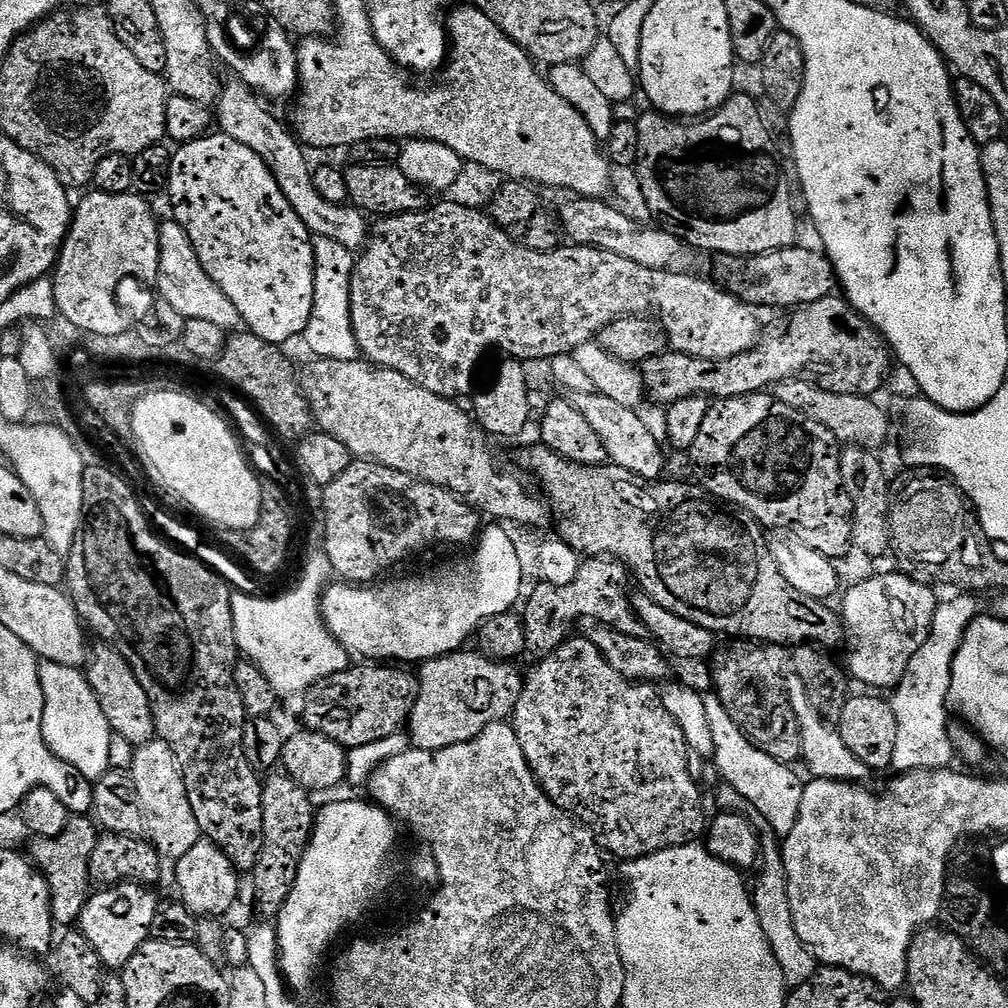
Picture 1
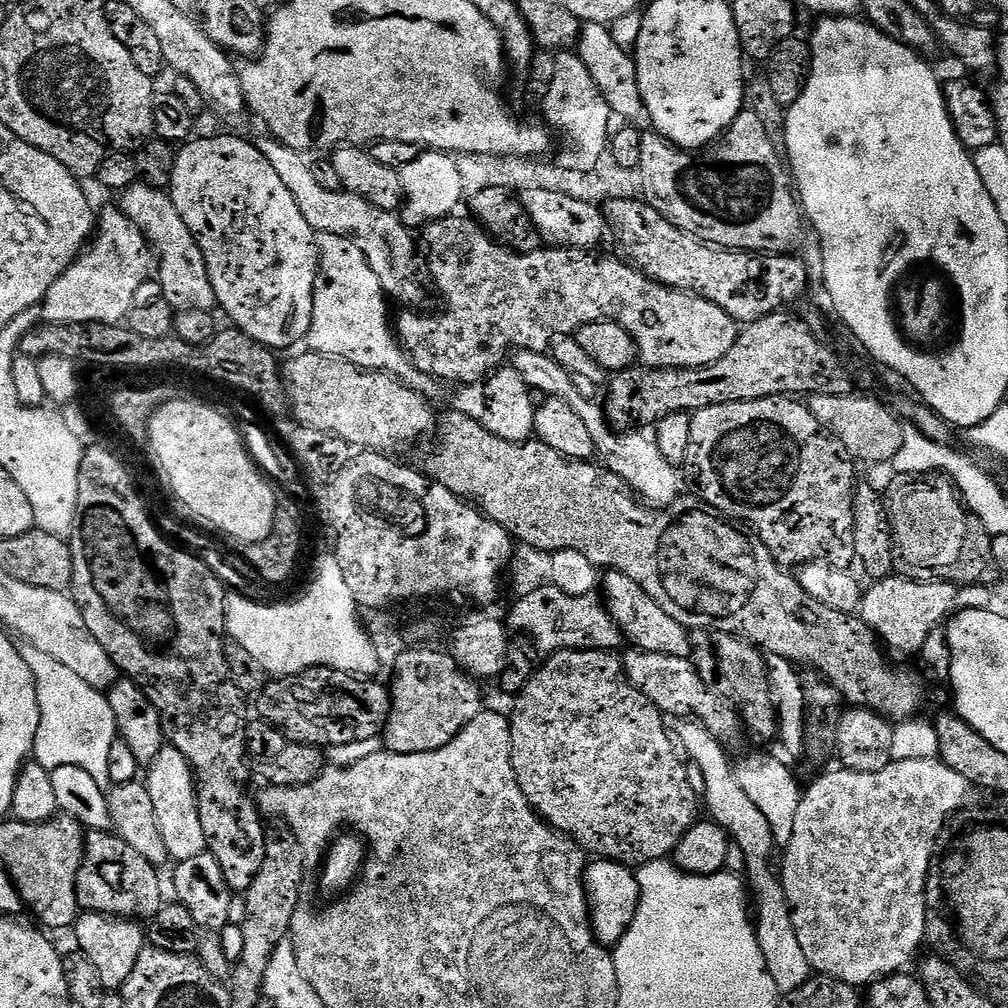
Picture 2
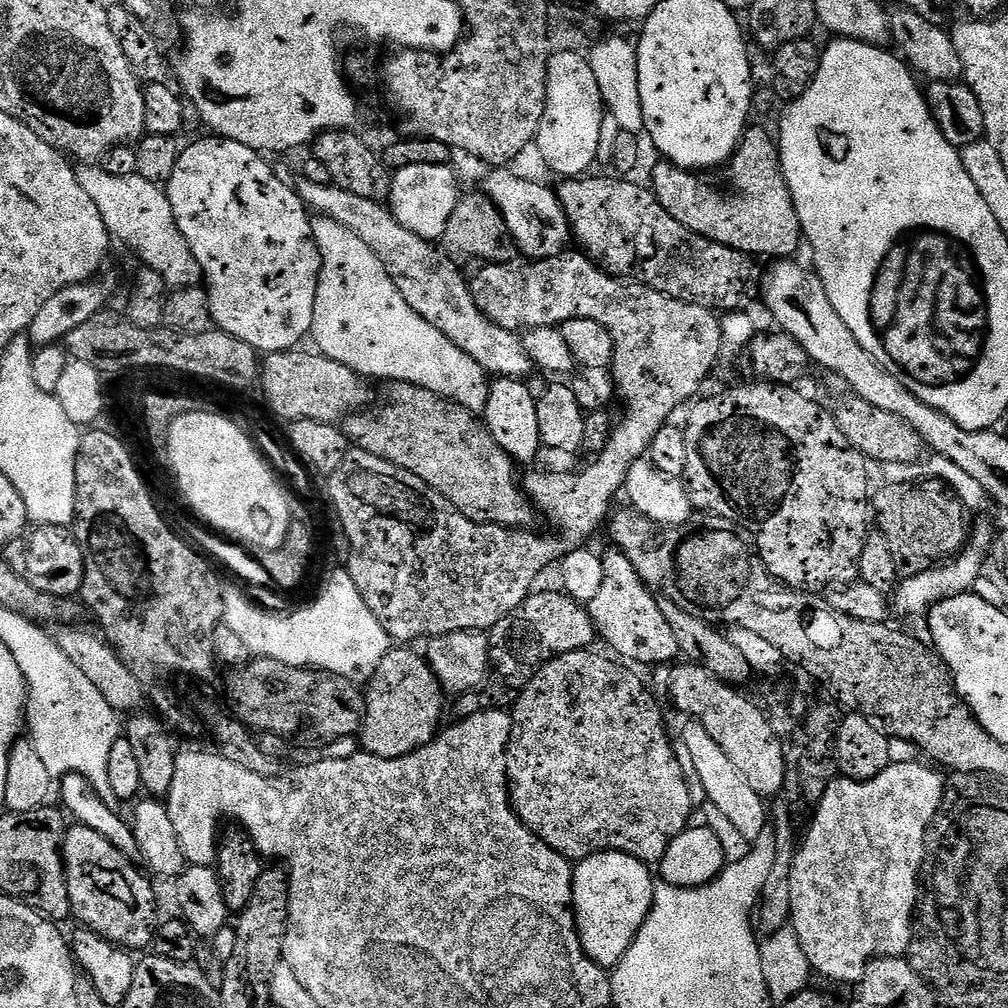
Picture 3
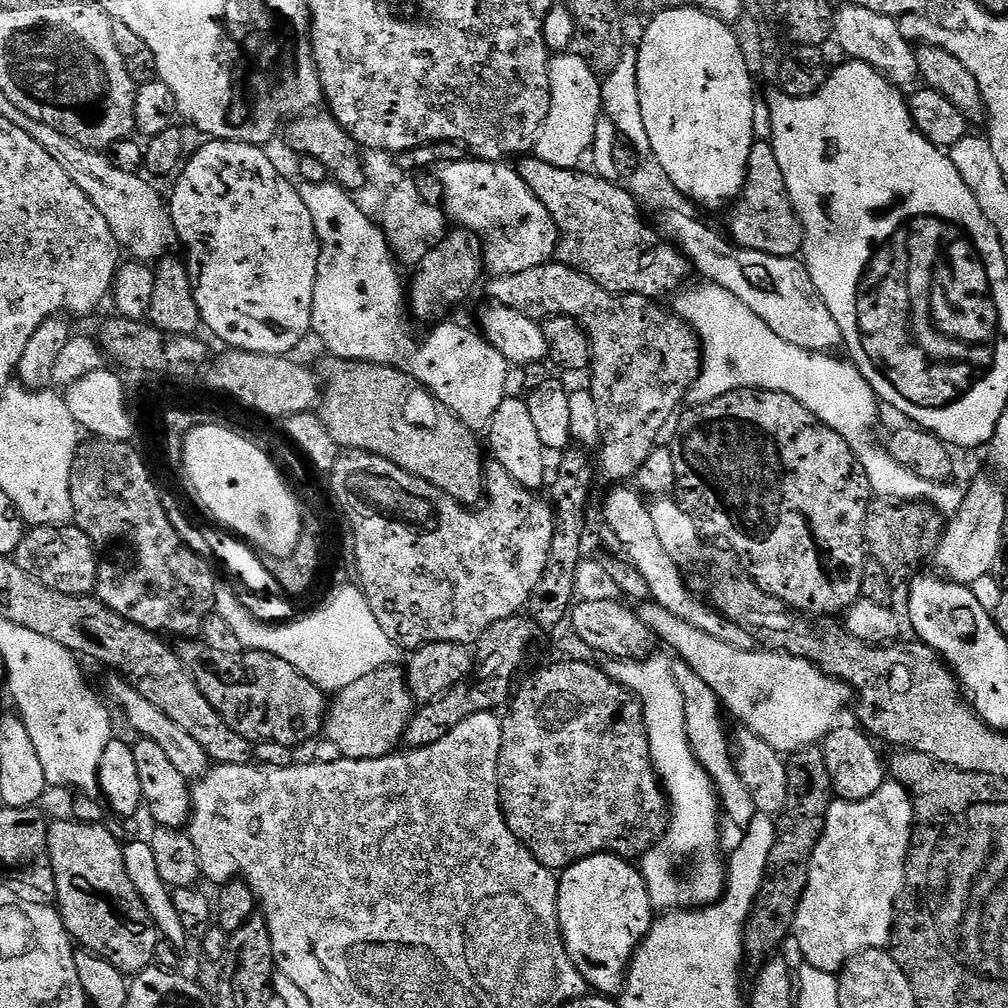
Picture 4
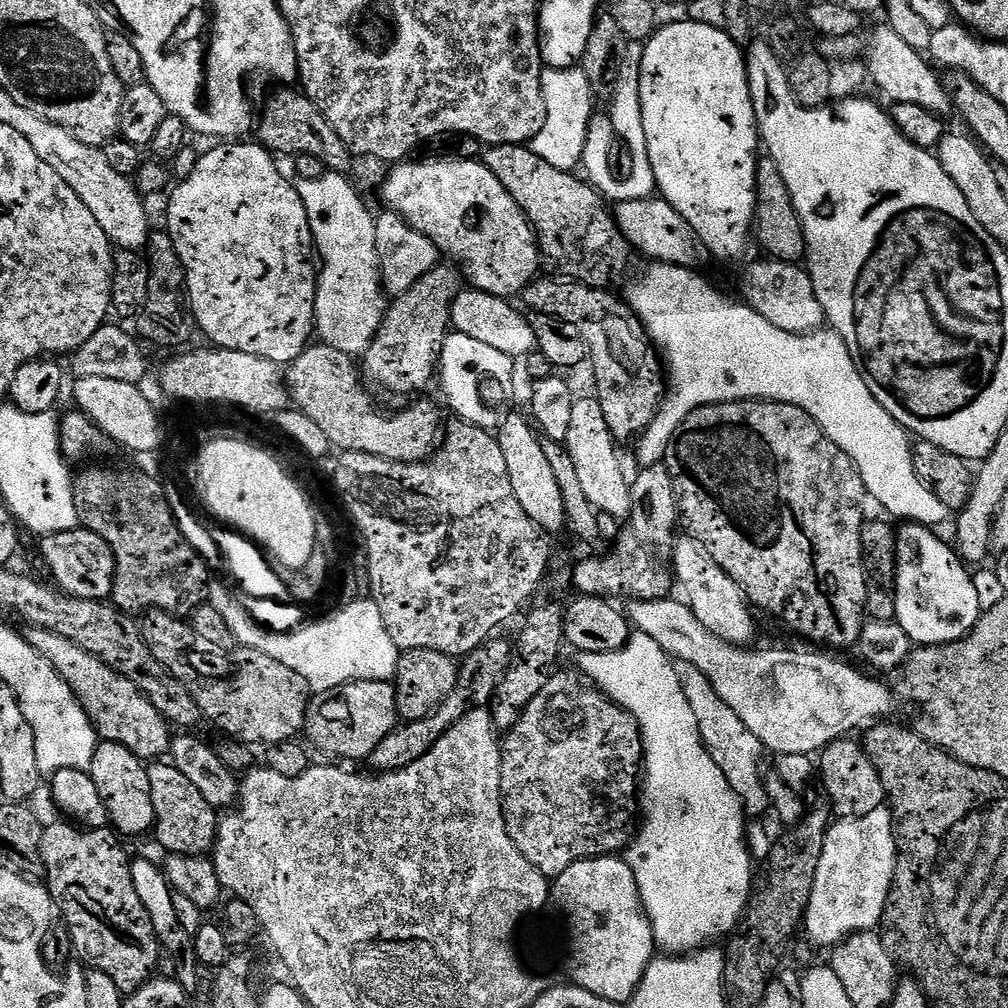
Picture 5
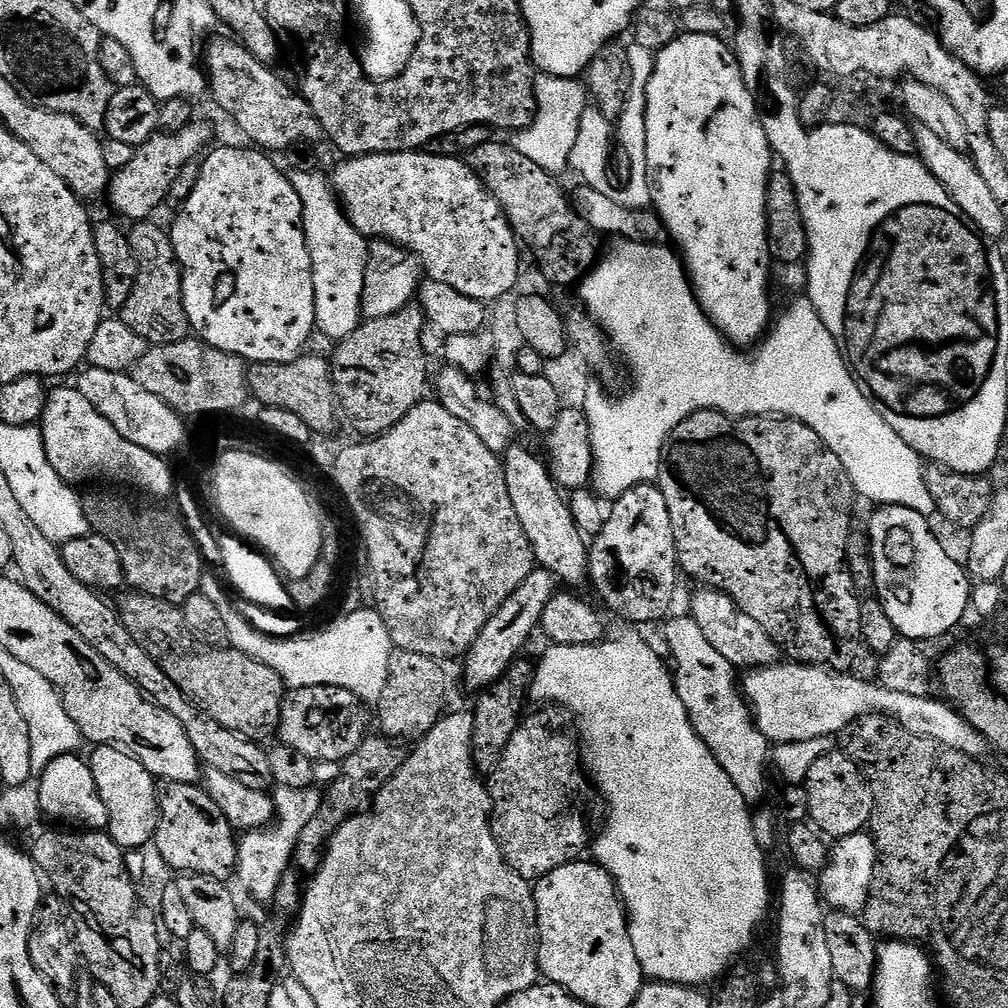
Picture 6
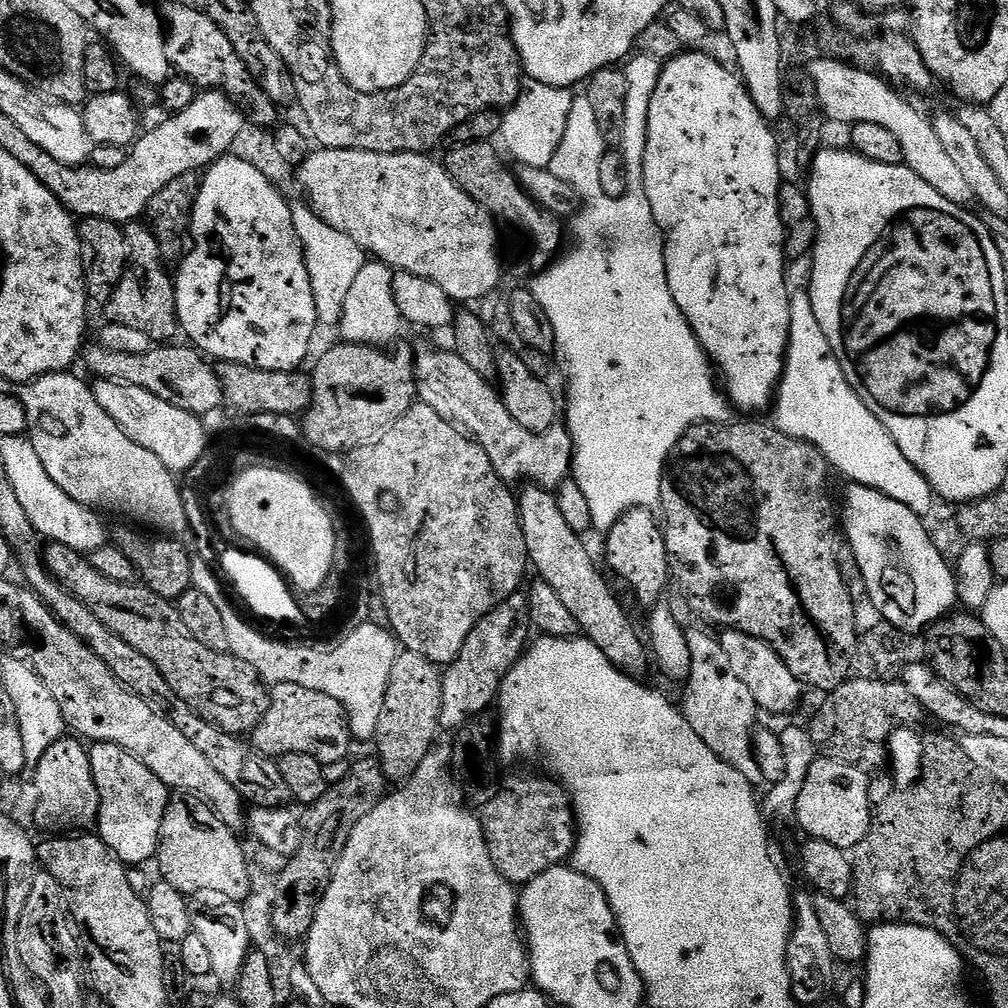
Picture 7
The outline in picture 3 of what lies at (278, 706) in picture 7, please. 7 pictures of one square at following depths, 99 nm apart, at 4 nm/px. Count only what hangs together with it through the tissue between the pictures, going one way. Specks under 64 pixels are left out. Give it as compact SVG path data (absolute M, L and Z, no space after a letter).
M396 646L388 651L386 658L382 658L382 666L367 681L364 698L364 720L360 723L358 733L359 747L363 751L374 754L378 758L402 758L411 752L425 748L436 739L441 731L440 719L444 716L444 699L446 693L440 687L427 659L420 652L411 652L411 647Z

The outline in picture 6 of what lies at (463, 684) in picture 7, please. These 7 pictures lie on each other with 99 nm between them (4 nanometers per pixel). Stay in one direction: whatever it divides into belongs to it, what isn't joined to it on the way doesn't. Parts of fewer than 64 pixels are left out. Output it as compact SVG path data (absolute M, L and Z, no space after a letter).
M533 567L526 582L522 582L522 586L518 586L518 590L514 590L514 594L506 598L506 602L502 602L502 606L492 615L490 622L482 626L475 642L468 647L466 656L469 660L468 665L464 668L464 676L468 679L470 687L479 689L481 687L480 679L484 675L489 676L487 678L489 681L495 682L502 678L502 674L506 674L509 666L523 653L520 651L527 646L532 631L535 633L539 629L542 610L546 610L546 606L557 591L556 577L547 572L545 568Z

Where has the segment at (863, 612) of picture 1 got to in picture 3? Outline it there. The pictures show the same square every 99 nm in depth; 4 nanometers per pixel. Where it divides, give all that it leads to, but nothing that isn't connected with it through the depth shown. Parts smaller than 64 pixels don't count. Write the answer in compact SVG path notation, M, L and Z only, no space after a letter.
M980 520L971 525L970 535L967 537L966 543L960 549L958 555L937 566L926 570L917 576L910 576L901 579L895 586L894 591L894 608L901 612L904 616L920 616L923 617L938 602L942 602L946 598L954 598L960 596L964 592L972 592L980 576L985 575L986 568L984 563L987 562L988 556L993 551L994 530L986 521Z

